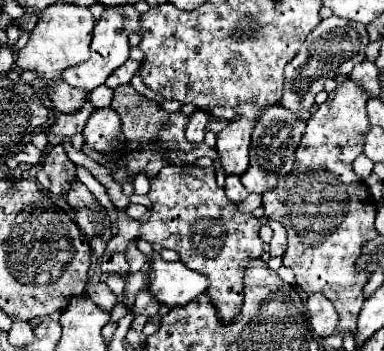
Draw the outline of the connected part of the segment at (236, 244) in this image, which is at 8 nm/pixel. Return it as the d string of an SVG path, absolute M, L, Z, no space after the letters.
M165 166L155 178L151 178L151 190L149 190L149 220L141 222L139 238L147 240L149 244L161 244L163 248L175 250L181 256L181 262L209 278L209 290L207 294L213 298L219 310L219 318L225 322L231 322L237 316L237 310L243 302L243 272L247 268L249 258L257 258L263 254L263 242L259 238L261 222L253 214L245 214L233 204L229 198L225 198L223 188L215 182L215 170L191 166L191 170L183 170L181 166Z

